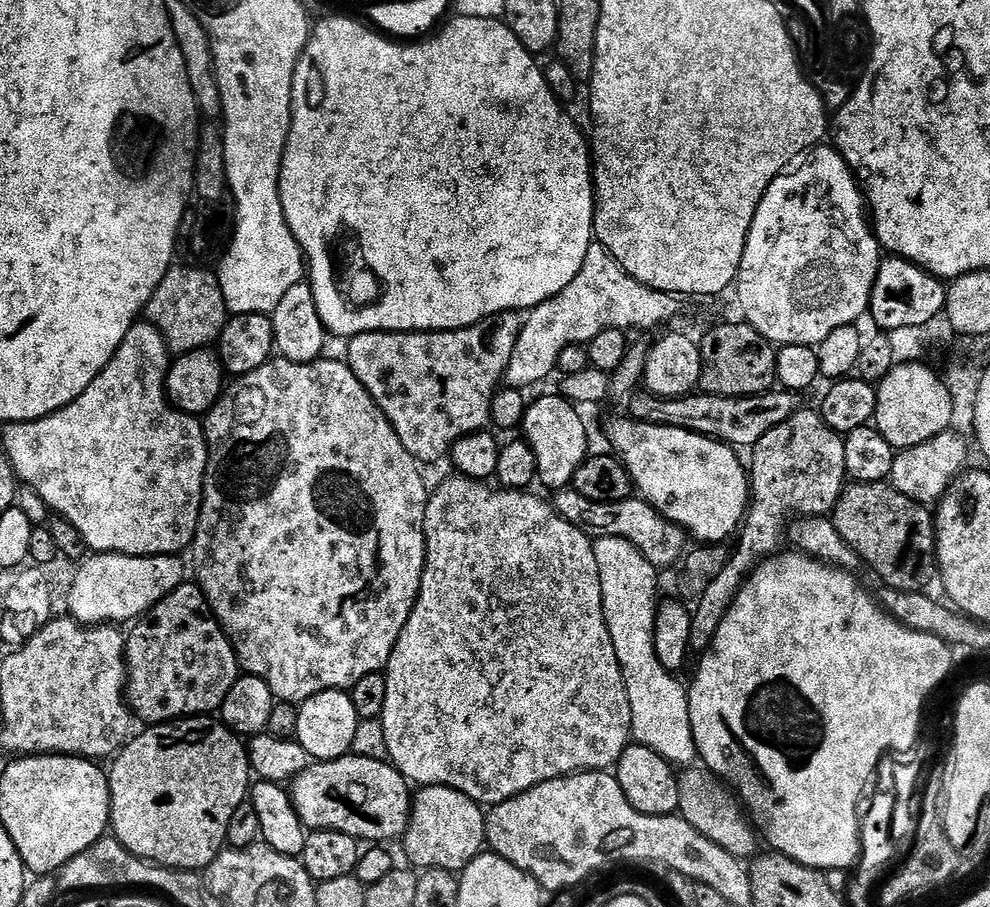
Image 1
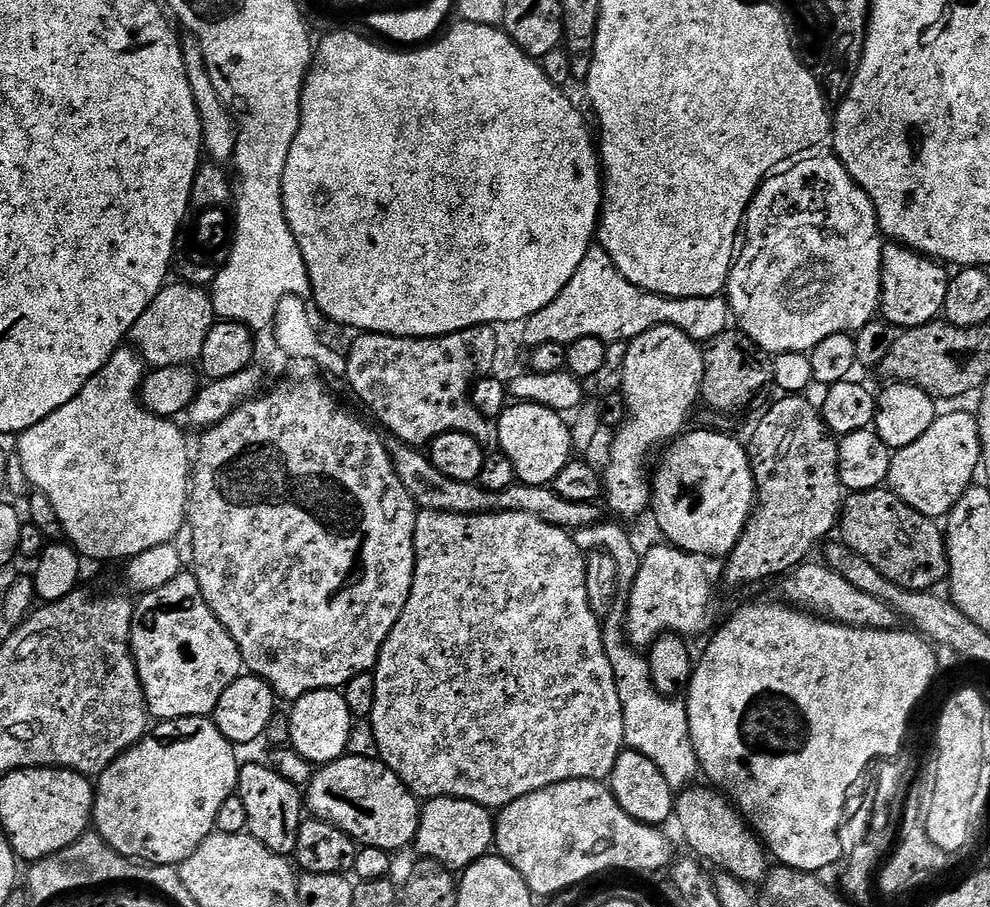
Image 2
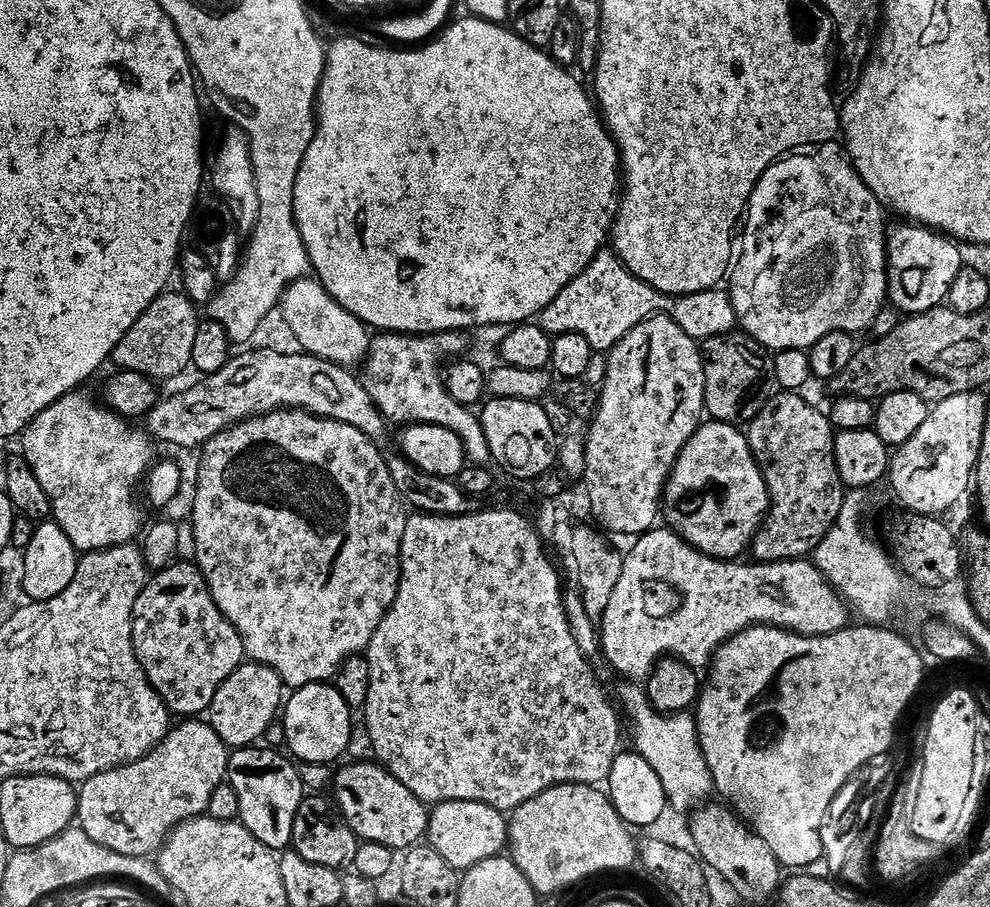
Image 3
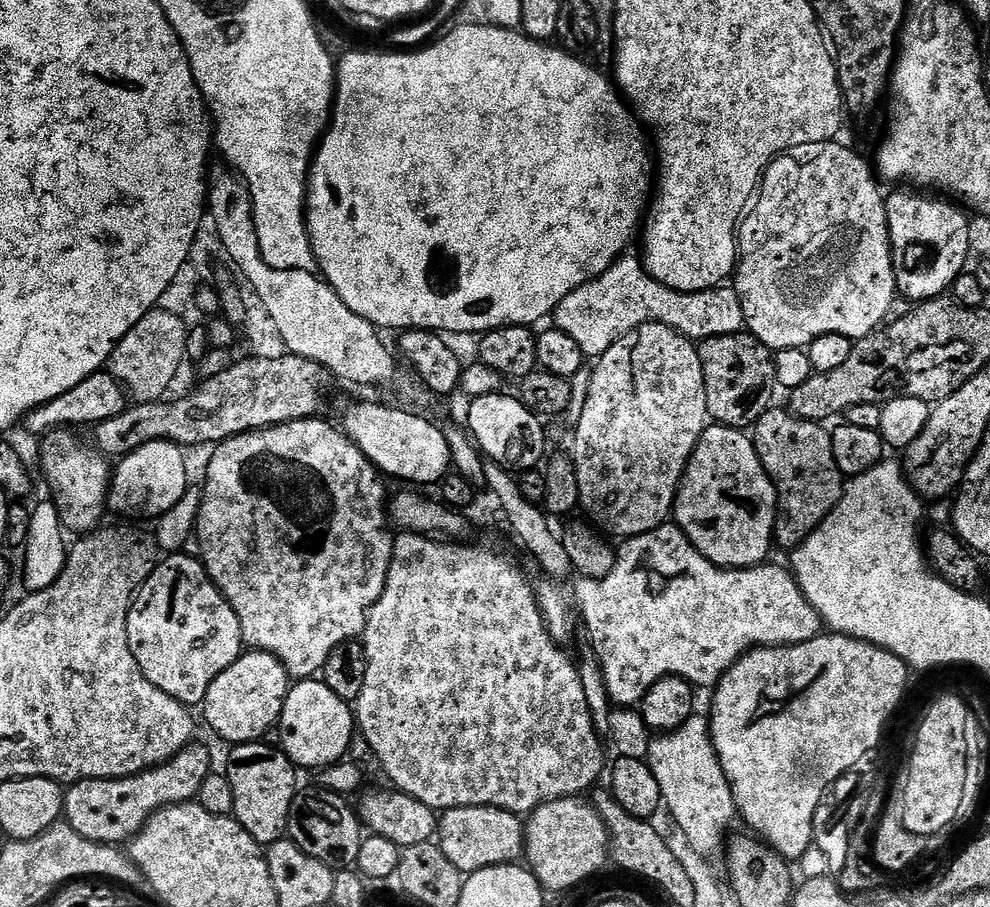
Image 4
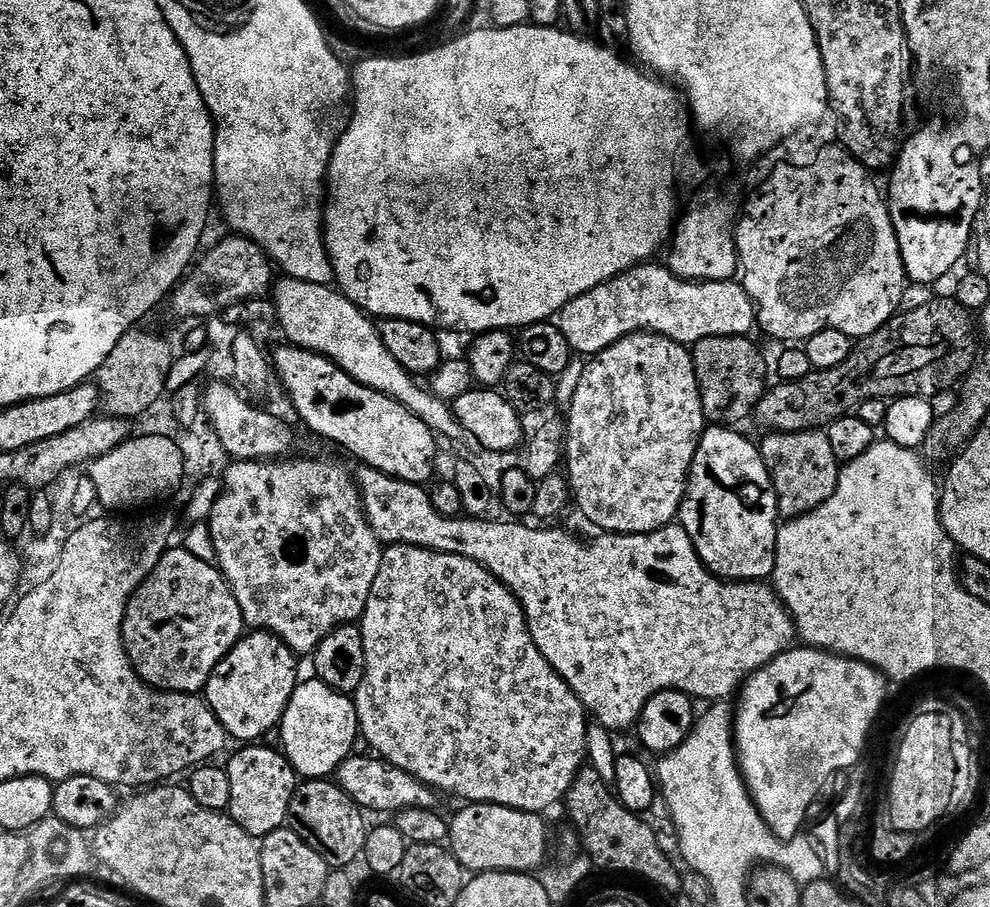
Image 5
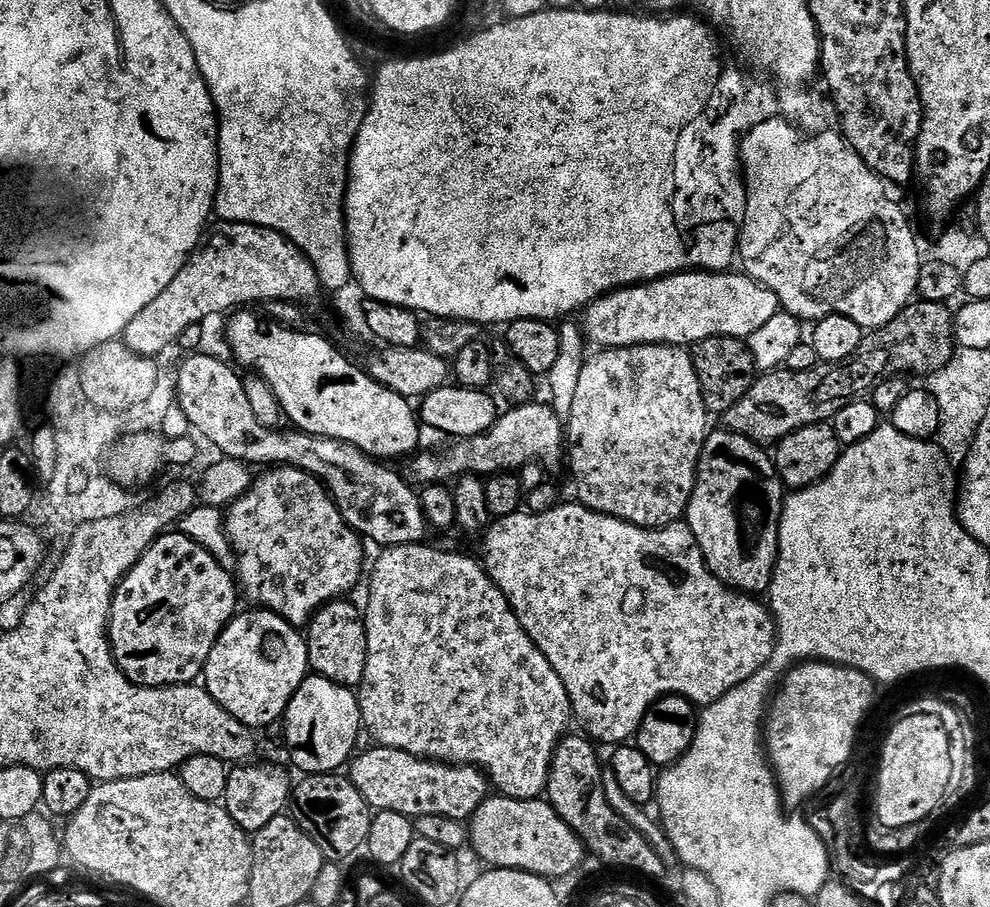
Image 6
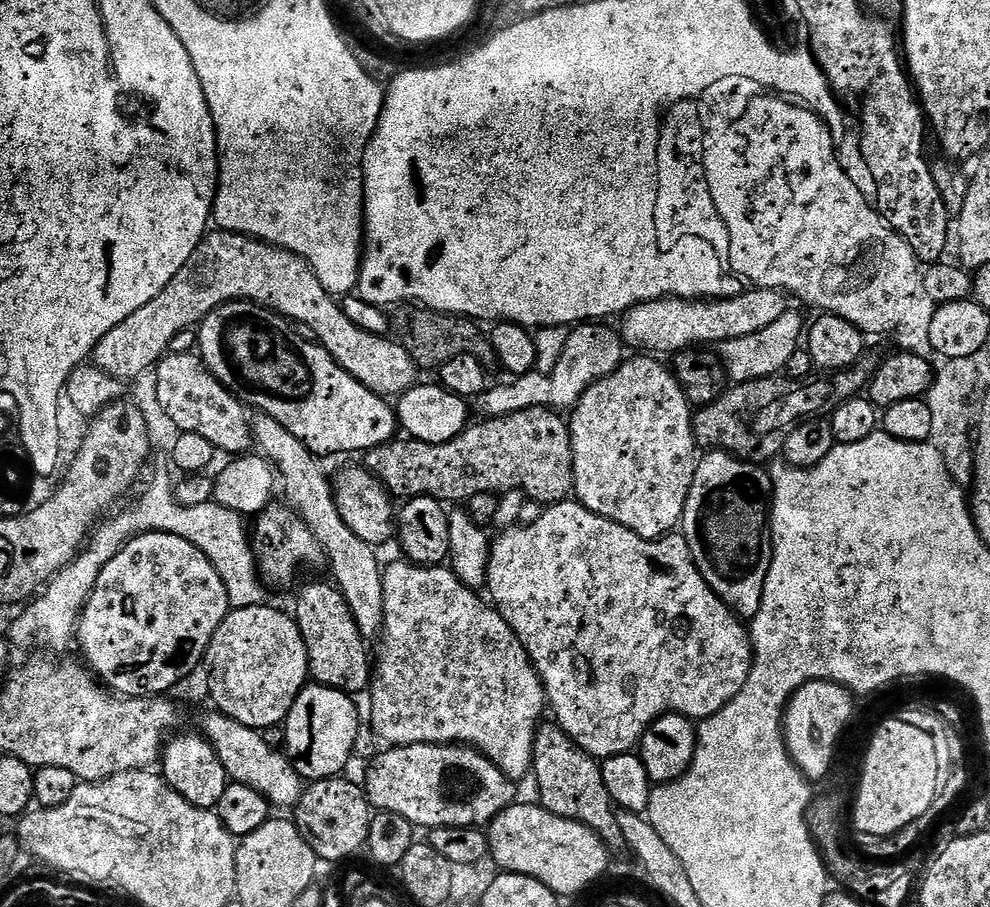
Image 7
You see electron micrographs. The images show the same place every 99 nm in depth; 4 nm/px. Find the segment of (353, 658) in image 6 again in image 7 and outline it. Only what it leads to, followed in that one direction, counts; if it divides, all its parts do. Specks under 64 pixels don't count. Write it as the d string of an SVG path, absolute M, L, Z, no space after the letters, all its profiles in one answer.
M335 583L306 585L296 600L294 619L308 651L308 671L315 683L349 694L357 694L369 687L374 675L370 660L368 664L369 645L359 632L354 614Z

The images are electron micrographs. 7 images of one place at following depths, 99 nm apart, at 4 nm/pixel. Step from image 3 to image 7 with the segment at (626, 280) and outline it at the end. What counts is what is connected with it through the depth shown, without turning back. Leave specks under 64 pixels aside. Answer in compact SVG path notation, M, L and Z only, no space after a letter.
M753 287L730 300L682 300L670 296L639 304L623 313L622 339L625 345L652 354L675 354L693 346L719 346L724 340L743 338L773 325L784 312L789 311L789 297L774 288Z

